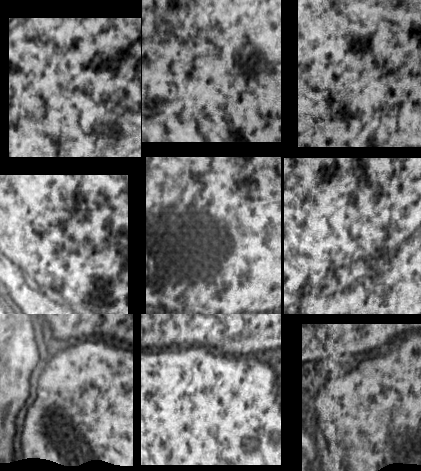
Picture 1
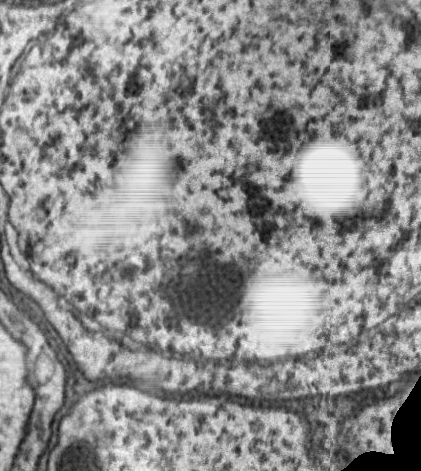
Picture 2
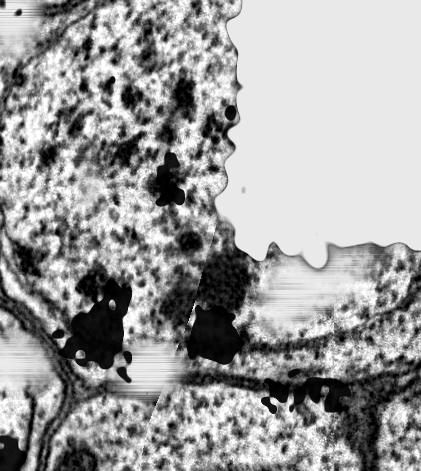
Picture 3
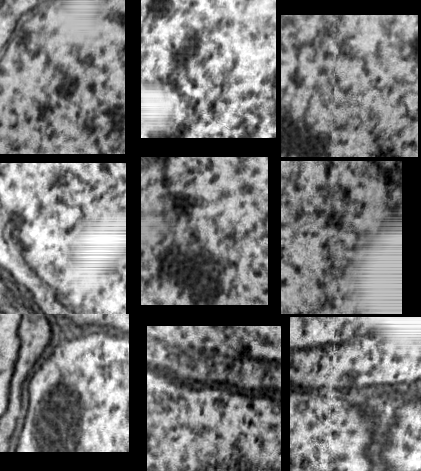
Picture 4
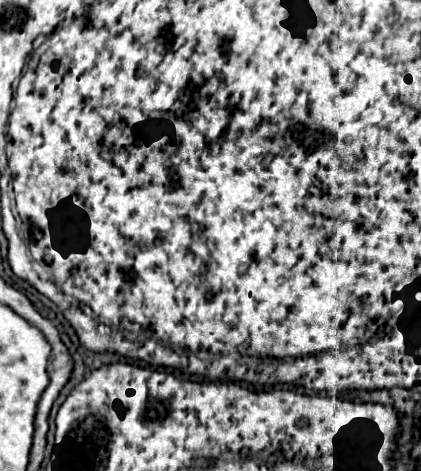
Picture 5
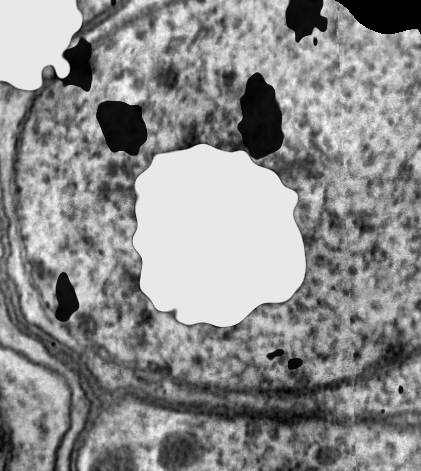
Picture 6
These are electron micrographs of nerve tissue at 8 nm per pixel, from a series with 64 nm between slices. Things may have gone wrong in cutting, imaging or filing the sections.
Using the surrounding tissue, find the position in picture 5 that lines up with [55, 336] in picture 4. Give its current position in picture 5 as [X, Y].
[79, 374]

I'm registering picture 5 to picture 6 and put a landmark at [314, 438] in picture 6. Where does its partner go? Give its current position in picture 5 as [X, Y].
[294, 405]

